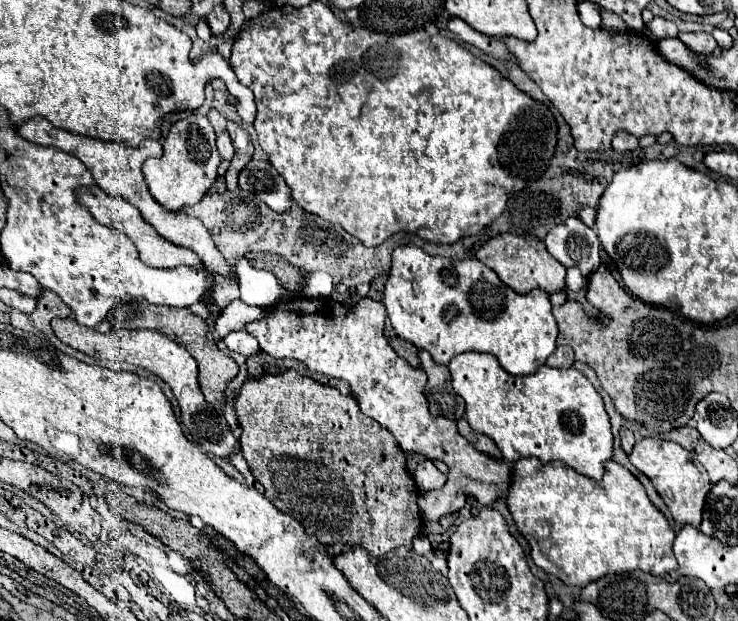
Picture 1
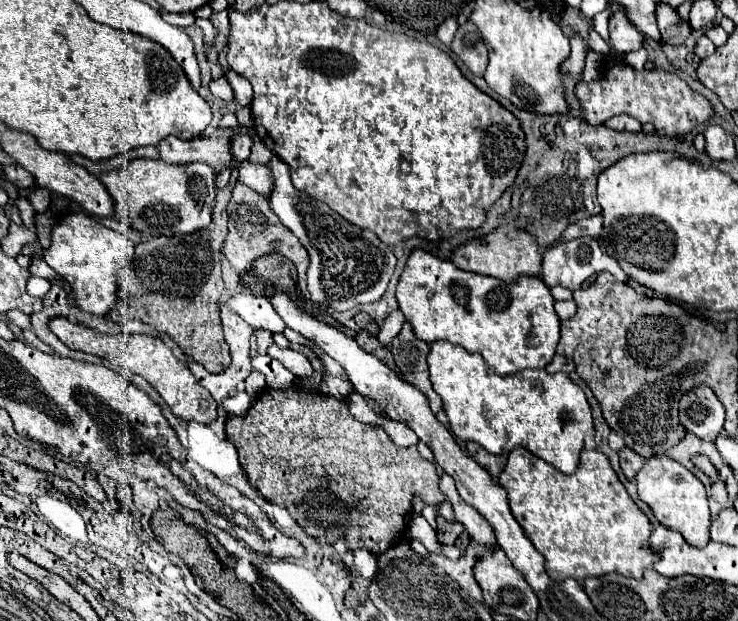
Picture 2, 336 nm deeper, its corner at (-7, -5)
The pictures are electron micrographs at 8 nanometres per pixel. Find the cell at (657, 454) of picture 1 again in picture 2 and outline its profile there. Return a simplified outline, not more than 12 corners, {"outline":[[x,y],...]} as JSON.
{"outline":[[656,455],[636,475],[654,517],[692,547],[710,541],[704,485]]}

